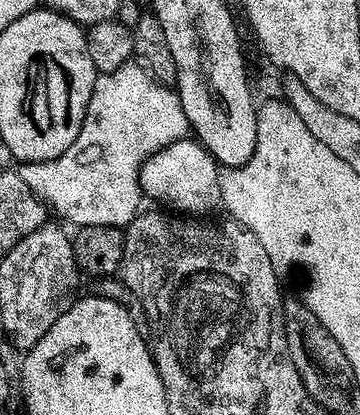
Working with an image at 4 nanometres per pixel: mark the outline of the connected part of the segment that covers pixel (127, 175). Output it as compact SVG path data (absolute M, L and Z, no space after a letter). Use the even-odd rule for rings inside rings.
M133 61L106 75L98 74L85 120L79 129L79 137L75 137L71 149L67 149L67 153L51 161L20 164L19 174L23 177L25 184L45 202L46 208L52 214L54 211L59 218L70 219L77 227L90 227L91 225L107 225L122 229L128 227L129 223L137 218L139 208L142 206L140 205L141 199L143 200L141 164L154 151L161 150L163 146L161 131L169 127L169 111L161 107L161 99L170 98L172 100L174 95L175 91L172 86L158 81L144 67ZM125 99L137 99L138 105L147 114L153 115L146 121L145 131L140 131L137 127L125 128Z

